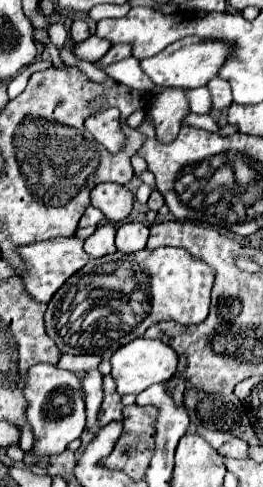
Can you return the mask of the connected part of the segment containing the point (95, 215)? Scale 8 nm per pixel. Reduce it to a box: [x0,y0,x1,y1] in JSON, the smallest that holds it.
[78,205,104,227]

